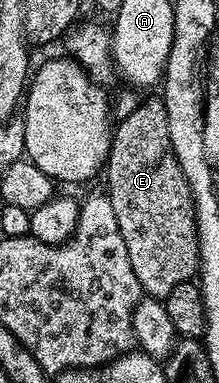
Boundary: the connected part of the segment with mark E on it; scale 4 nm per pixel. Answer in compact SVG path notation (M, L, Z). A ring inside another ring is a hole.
M162 97L147 98L143 103L136 105L128 114L122 115L118 119L111 136L111 150L107 154L107 165L105 175L107 174L106 193L111 195L113 212L117 212L117 228L121 228L121 240L125 240L125 252L129 252L129 264L133 264L133 273L137 275L137 280L141 284L144 295L149 298L158 298L166 300L169 292L177 288L177 284L192 281L199 272L199 233L195 223L195 200L191 196L191 185L181 172L181 164L175 158L173 144L169 140L169 120L167 119L167 109L163 103Z

